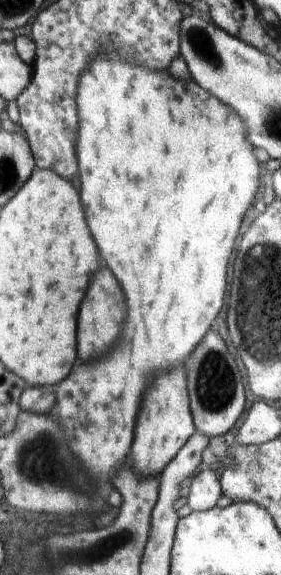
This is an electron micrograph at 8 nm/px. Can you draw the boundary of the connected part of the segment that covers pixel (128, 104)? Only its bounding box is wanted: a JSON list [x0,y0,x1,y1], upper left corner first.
[55,53,262,479]

